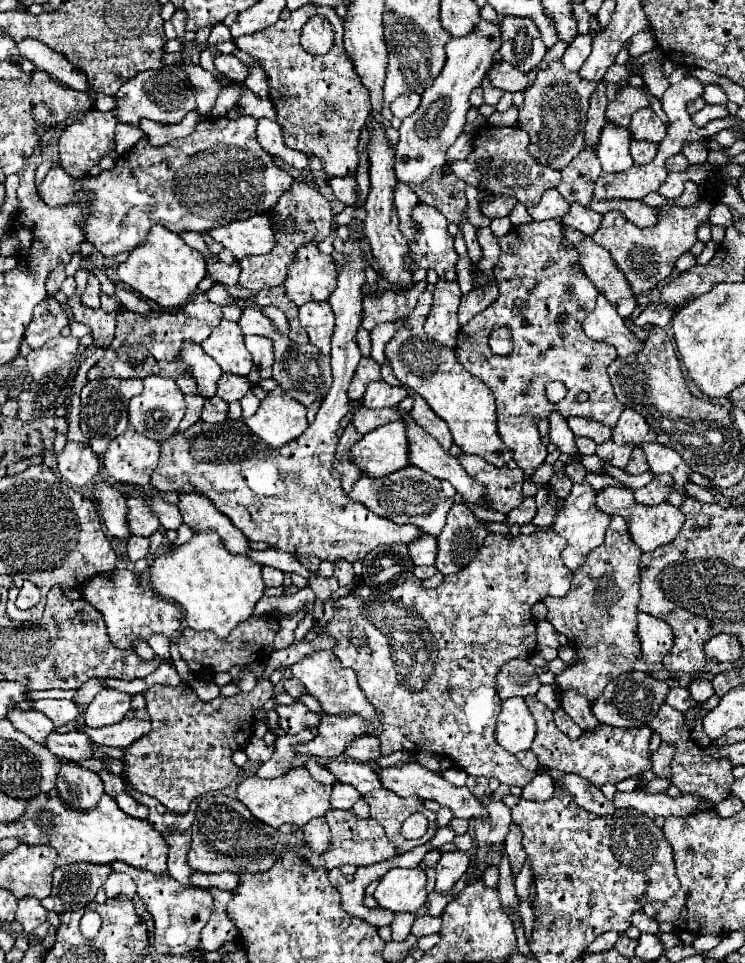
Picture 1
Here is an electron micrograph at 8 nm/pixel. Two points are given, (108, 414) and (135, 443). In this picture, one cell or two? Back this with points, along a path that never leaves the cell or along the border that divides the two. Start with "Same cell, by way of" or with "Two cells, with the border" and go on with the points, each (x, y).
Two cells, with the border (102, 458), (102, 455), (108, 450), (110, 441), (124, 433), (129, 424)

